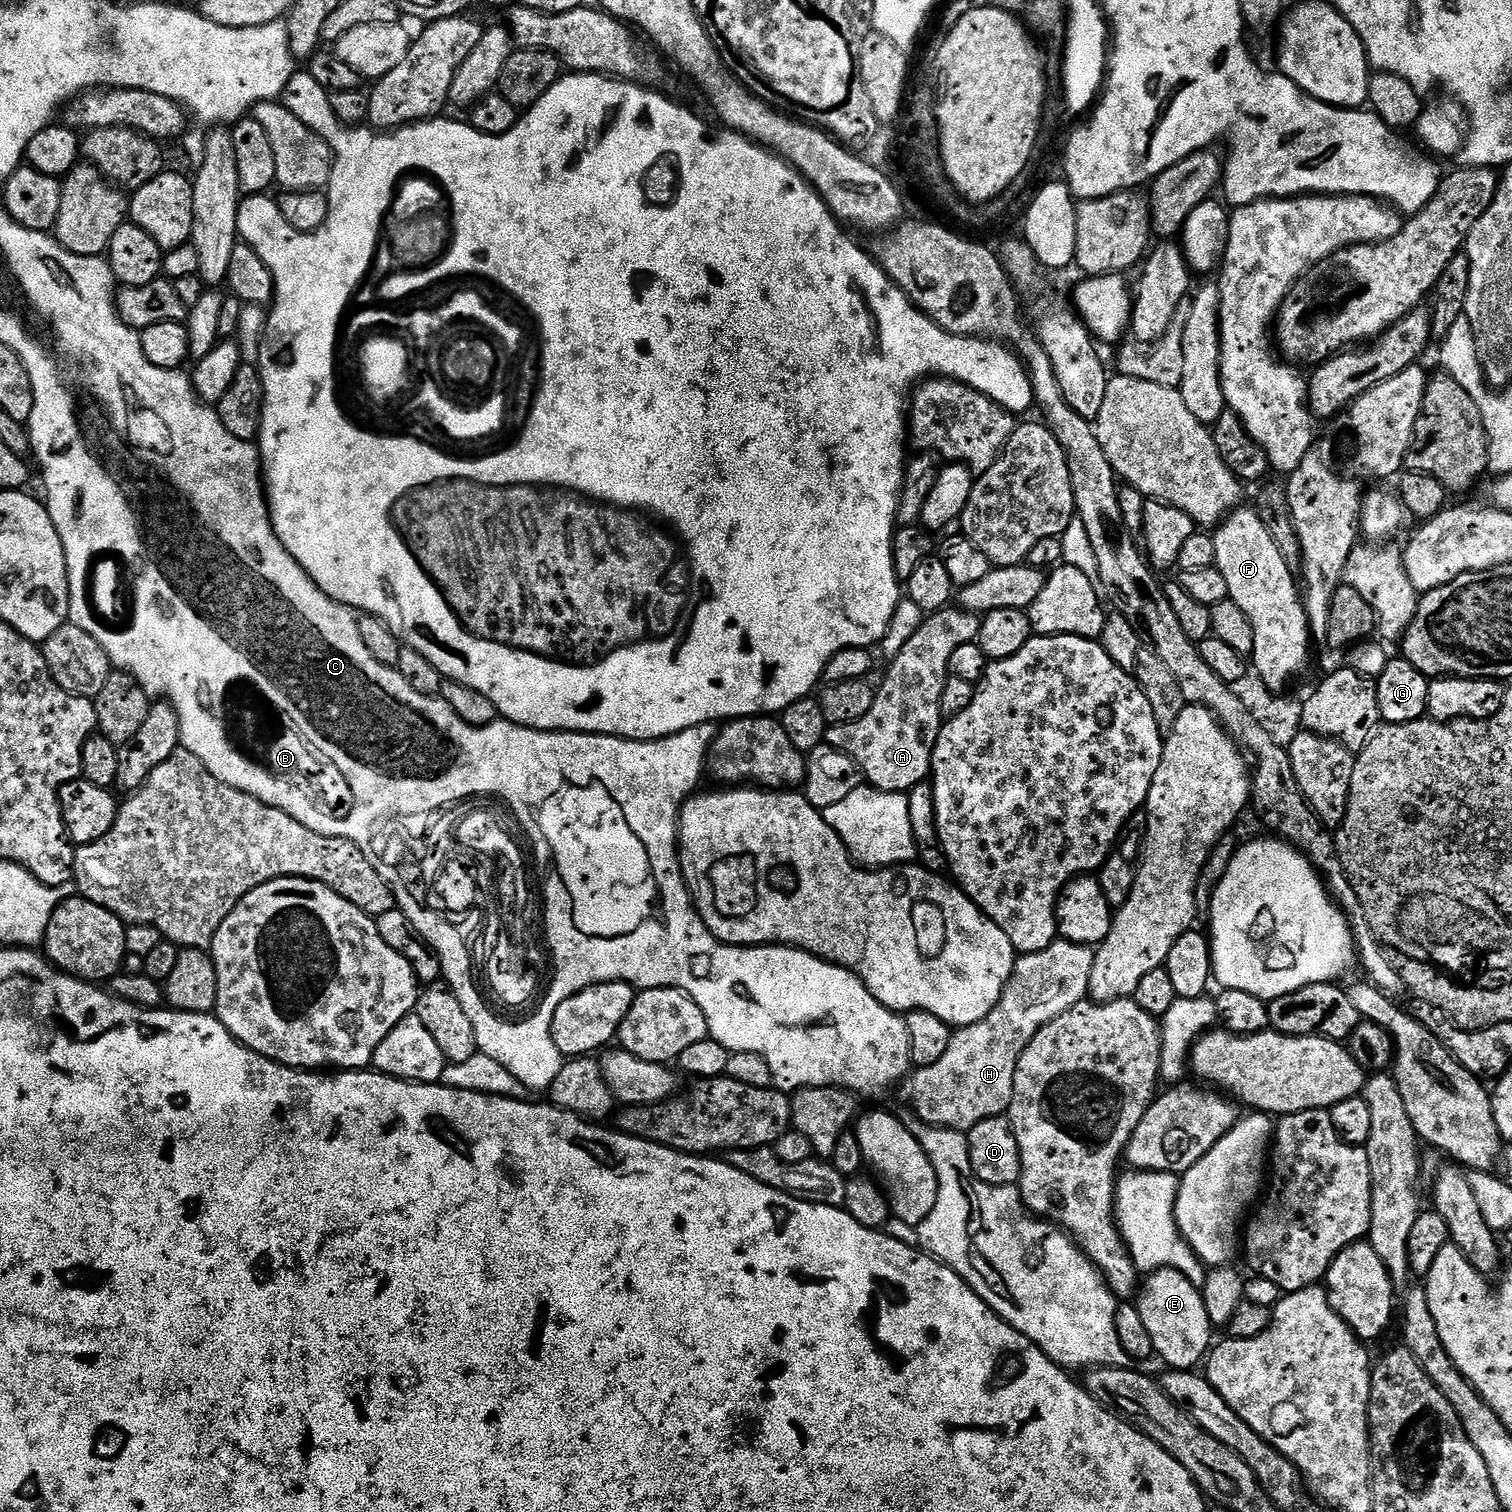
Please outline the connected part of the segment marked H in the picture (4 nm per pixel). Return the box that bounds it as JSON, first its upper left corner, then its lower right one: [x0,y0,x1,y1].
[903,938,1096,1130]

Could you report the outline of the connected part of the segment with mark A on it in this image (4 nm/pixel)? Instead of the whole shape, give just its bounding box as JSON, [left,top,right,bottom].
[824,606,981,794]

